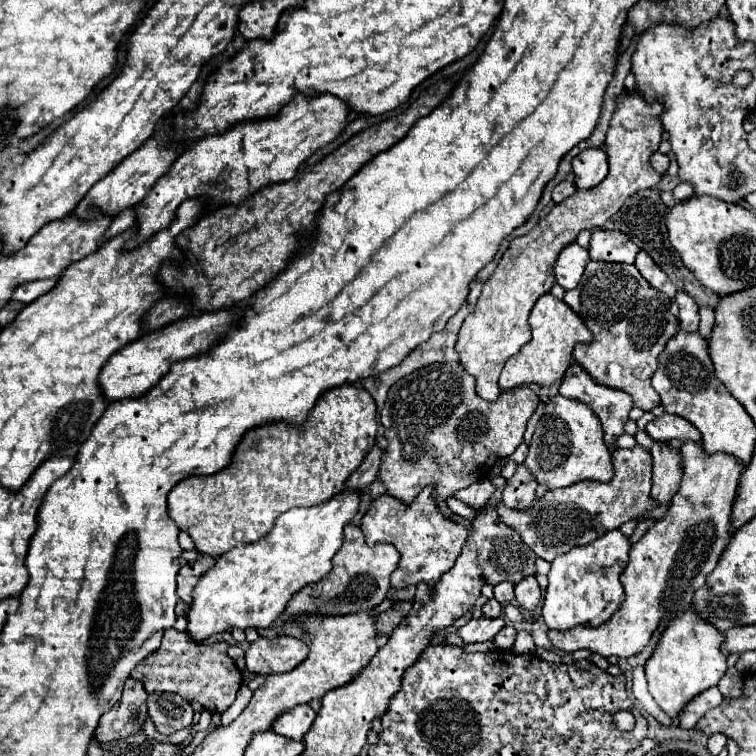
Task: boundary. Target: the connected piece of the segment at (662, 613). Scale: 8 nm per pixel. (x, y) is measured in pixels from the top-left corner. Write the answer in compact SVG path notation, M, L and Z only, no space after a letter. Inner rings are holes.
M693 442L683 444L679 454L683 456L683 480L671 500L669 514L631 546L629 564L621 576L625 602L601 626L575 626L567 632L549 630L549 638L557 648L565 652L587 648L603 658L629 658L649 644L663 618L675 618L691 608L693 594L705 584L721 552L731 542L731 508L743 466L729 454L707 456L701 444Z

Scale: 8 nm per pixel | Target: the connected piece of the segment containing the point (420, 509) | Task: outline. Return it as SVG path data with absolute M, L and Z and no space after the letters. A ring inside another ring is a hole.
M427 486L409 506L383 494L371 502L369 512L361 520L361 530L369 546L387 542L395 546L397 552L401 554L399 566L391 574L393 588L409 588L409 586L417 586L419 582L425 582L427 586L435 588L437 580L441 580L441 576L453 568L469 536L465 526L441 514L441 510L431 500L431 492L433 492L433 486Z

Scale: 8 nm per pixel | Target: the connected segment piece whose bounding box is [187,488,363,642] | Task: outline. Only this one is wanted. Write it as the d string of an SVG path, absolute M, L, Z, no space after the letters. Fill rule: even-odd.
M345 488L331 500L309 506L291 508L281 514L273 530L253 544L237 544L233 550L217 558L217 564L205 572L195 590L193 604L187 614L187 632L195 642L231 628L267 628L271 626L287 602L307 584L319 582L331 572L331 558L343 542L343 528L359 512L363 492Z

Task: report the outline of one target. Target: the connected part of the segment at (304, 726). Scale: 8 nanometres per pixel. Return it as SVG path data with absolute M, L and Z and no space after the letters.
M301 704L295 710L289 710L285 714L281 714L275 722L273 722L273 732L291 738L291 740L303 740L303 736L307 734L307 730L313 726L315 722L315 710L309 704Z

